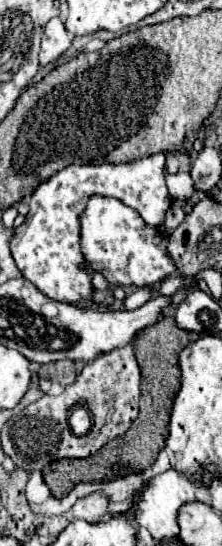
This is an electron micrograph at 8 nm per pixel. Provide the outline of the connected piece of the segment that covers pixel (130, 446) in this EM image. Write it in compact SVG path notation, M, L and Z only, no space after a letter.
M163 316L157 324L153 326L147 326L141 336L135 338L133 346L135 346L135 356L139 360L139 366L141 366L141 412L139 412L139 418L135 420L135 424L119 438L107 442L95 456L91 458L83 458L83 460L57 460L57 462L51 462L49 468L43 470L43 480L45 484L49 486L51 490L51 496L55 498L63 498L67 496L75 484L81 484L81 482L111 482L115 478L123 478L119 476L119 470L111 470L111 468L121 468L121 470L133 470L133 472L143 472L147 470L155 460L157 460L157 454L159 450L165 446L165 440L167 440L167 426L169 426L169 416L171 416L171 406L173 406L173 400L179 392L179 378L181 378L181 372L179 372L179 352L195 342L199 338L197 332L187 332L187 330L181 330L177 328L175 324L175 318L173 316Z

